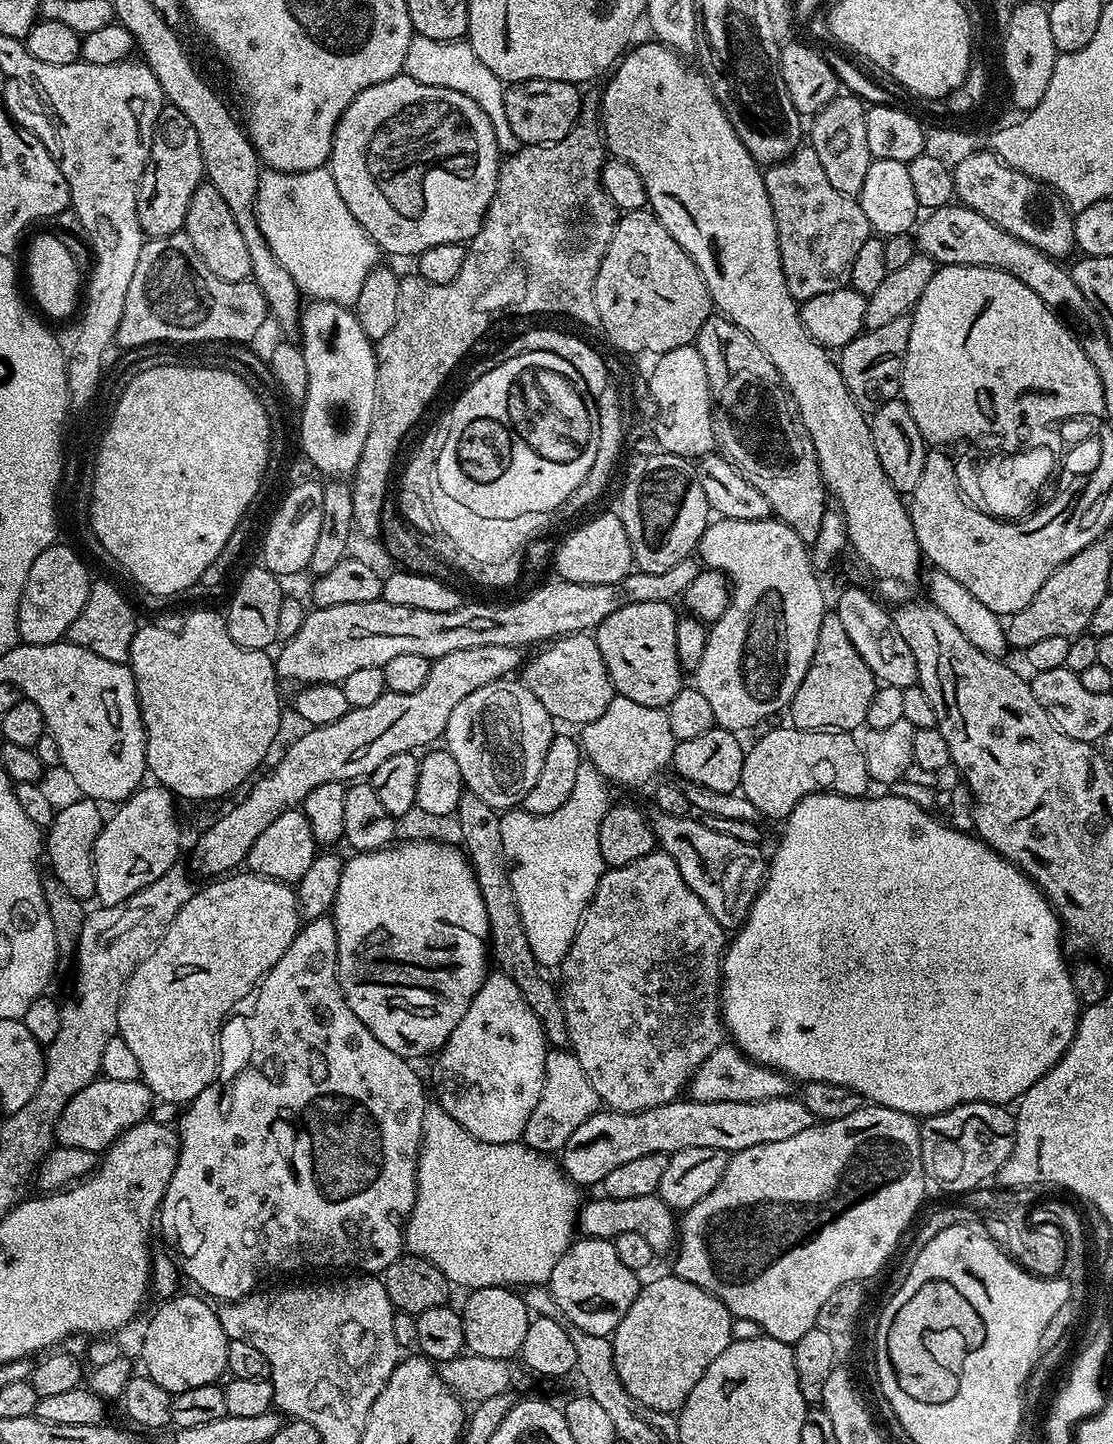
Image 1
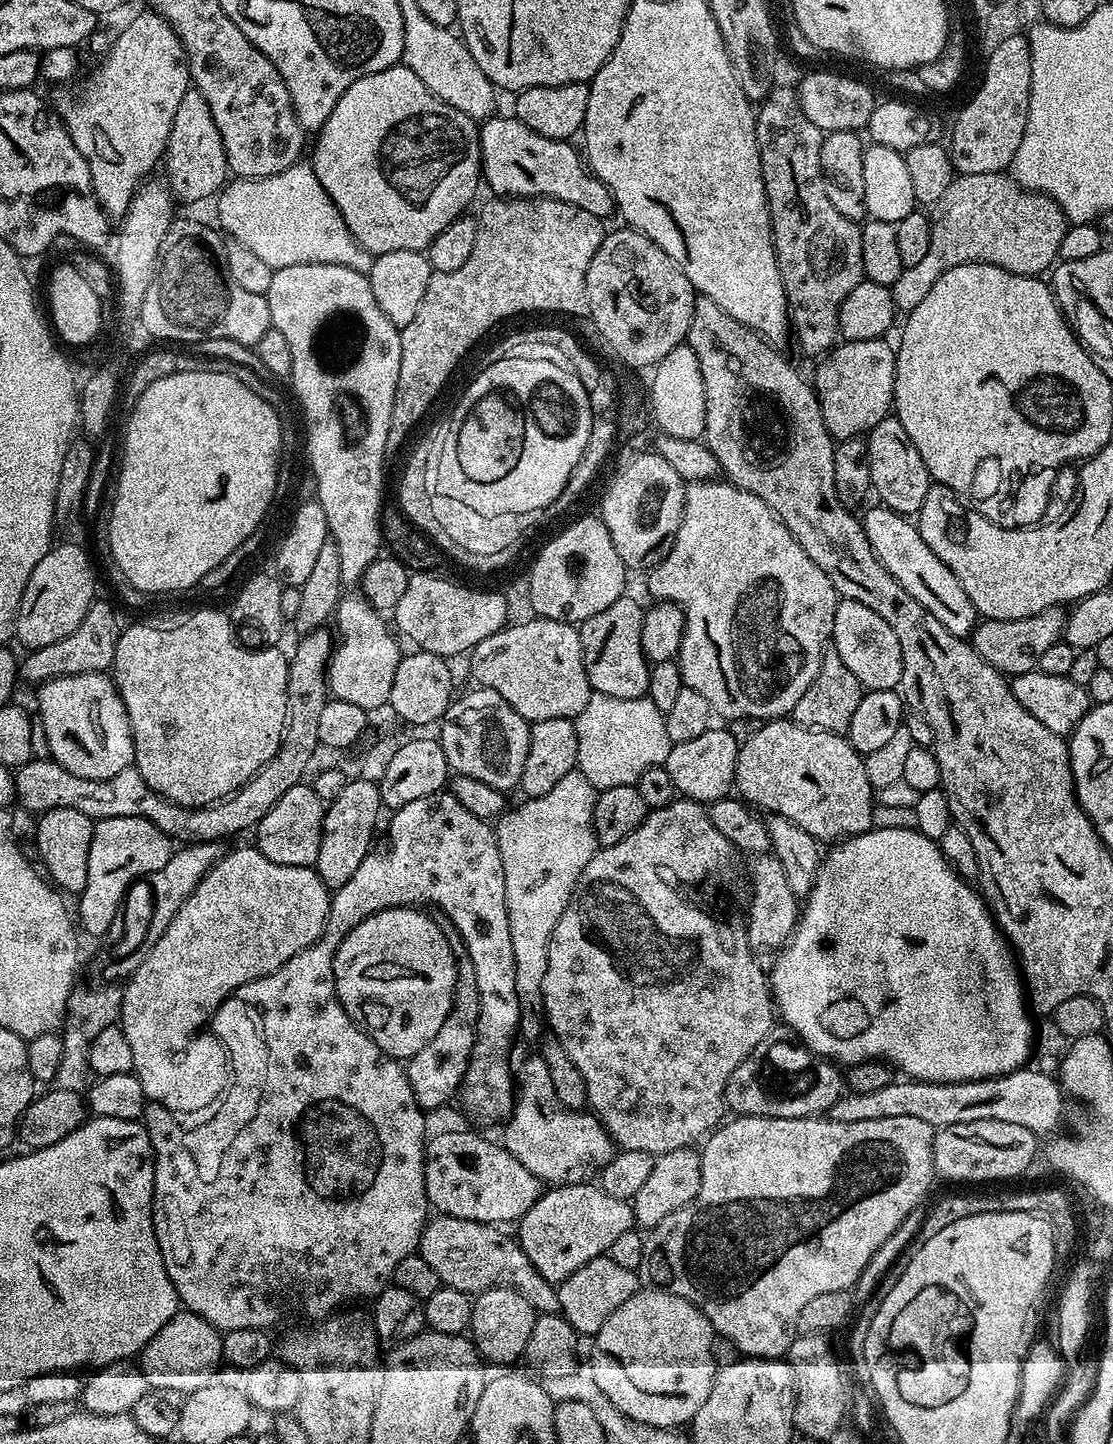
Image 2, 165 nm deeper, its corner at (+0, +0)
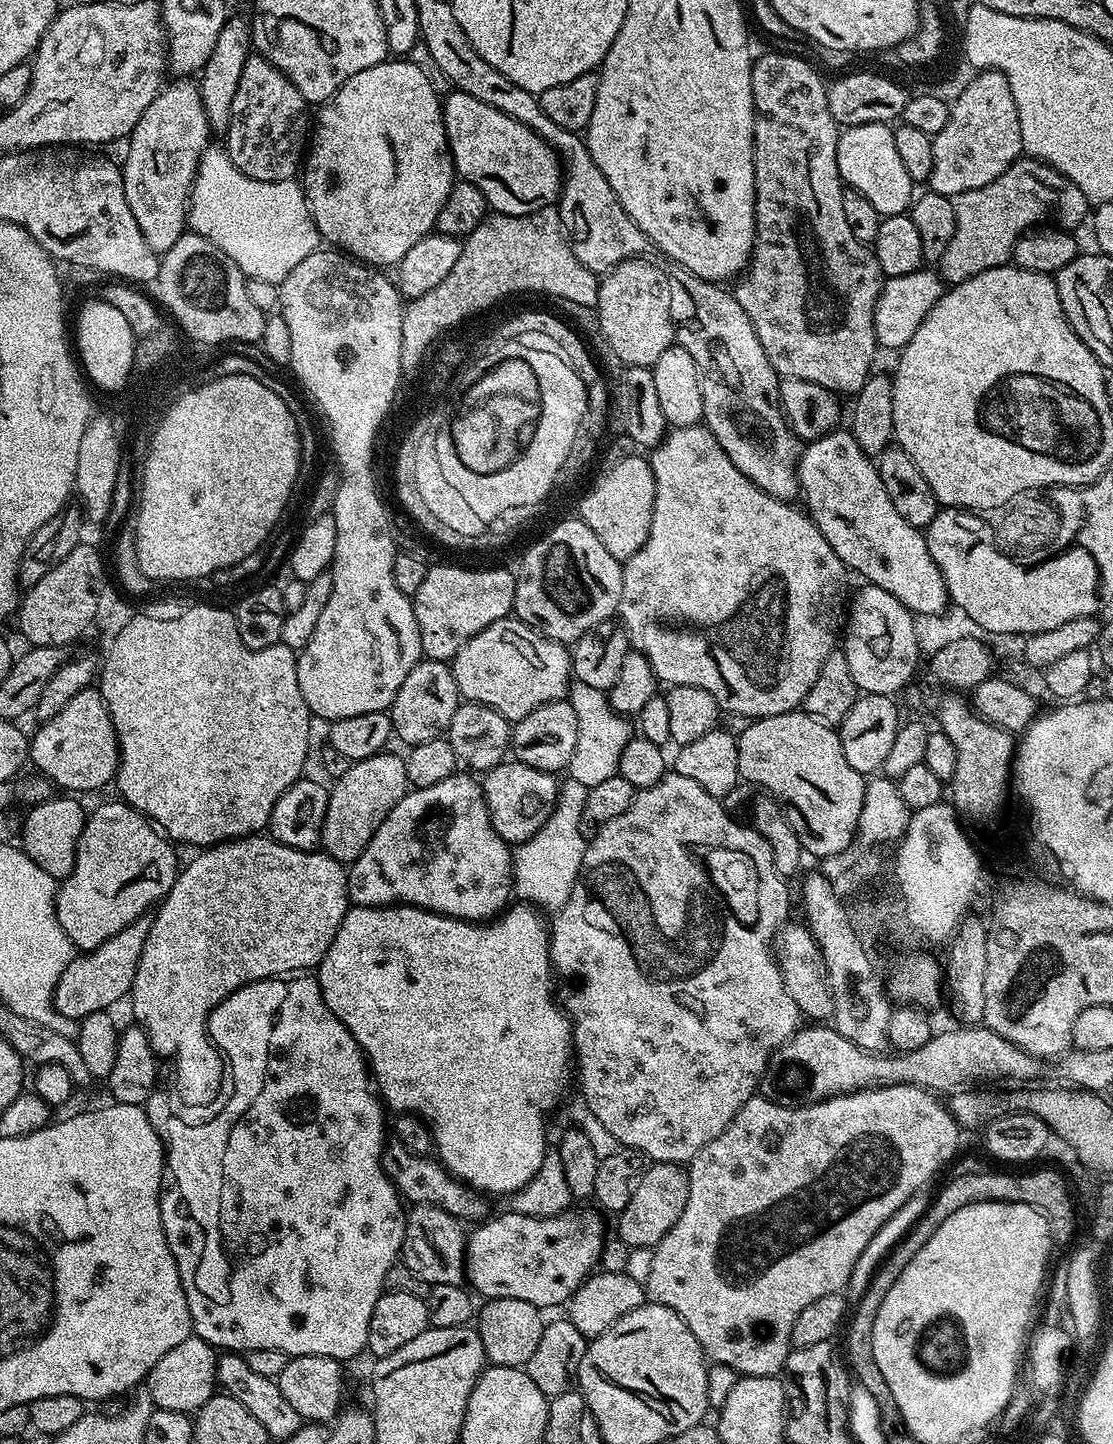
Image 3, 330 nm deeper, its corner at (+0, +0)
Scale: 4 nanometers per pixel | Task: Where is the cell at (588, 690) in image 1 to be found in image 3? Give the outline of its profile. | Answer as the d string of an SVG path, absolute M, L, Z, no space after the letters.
M515 618L499 620L486 626L486 630L474 634L474 638L462 646L460 653L452 657L450 667L454 682L465 701L498 710L498 714L510 722L526 718L526 714L538 710L538 706L565 699L569 695L569 685L574 680L571 651L560 641L551 640L543 632L538 632Z

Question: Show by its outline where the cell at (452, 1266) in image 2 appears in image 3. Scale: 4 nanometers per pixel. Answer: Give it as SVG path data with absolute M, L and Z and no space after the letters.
M437 1204L409 1207L404 1218L403 1264L430 1286L460 1284L466 1276L466 1232L460 1228L463 1228L461 1221Z

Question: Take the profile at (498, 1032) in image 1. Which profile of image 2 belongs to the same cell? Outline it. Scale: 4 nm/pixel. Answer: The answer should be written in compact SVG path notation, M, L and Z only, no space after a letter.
M445 790L443 792L435 792L430 794L430 798L418 798L414 802L409 802L407 806L395 809L391 813L392 821L388 824L388 837L384 840L384 845L373 847L367 854L366 858L362 858L362 863L359 864L358 870L354 870L354 875L348 879L341 886L341 888L335 889L331 893L332 901L330 902L330 910L328 911L328 917L326 918L326 926L322 930L320 939L316 940L310 946L306 946L298 954L294 954L294 958L290 958L281 968L270 973L269 976L263 976L257 980L251 980L246 982L242 987L242 1000L250 1012L252 1012L252 1026L258 1034L258 1038L262 1040L262 1046L264 1046L264 1054L266 1054L266 1070L276 1070L276 1074L280 1074L282 1078L282 1124L228 1124L228 1110L226 1108L218 1108L213 1114L215 1114L205 1124L200 1124L197 1128L184 1129L180 1125L181 1117L172 1113L168 1108L162 1107L160 1104L149 1103L144 1110L142 1117L142 1123L144 1129L148 1131L148 1137L152 1143L152 1155L156 1157L156 1173L154 1174L154 1198L152 1199L152 1221L154 1222L154 1230L156 1231L156 1241L160 1247L160 1253L164 1259L164 1265L166 1270L170 1274L170 1282L174 1282L174 1290L180 1295L181 1305L187 1311L193 1312L201 1316L206 1322L210 1322L221 1333L226 1333L234 1330L254 1330L255 1328L263 1330L272 1330L275 1324L280 1324L283 1320L292 1320L297 1316L300 1320L312 1320L311 1322L323 1322L328 1319L329 1316L339 1313L343 1304L348 1304L351 1300L365 1300L365 1302L371 1301L380 1293L380 1291L386 1287L389 1287L394 1270L398 1266L398 1262L402 1262L402 1258L413 1255L420 1247L420 1235L424 1229L424 1225L428 1223L430 1219L430 1205L426 1198L426 1178L424 1177L424 1150L426 1147L426 1135L424 1136L424 1117L426 1112L420 1107L418 1101L415 1100L414 1090L411 1089L410 1082L408 1081L407 1074L405 1072L405 1065L401 1063L399 1059L387 1056L386 1053L378 1047L368 1037L368 1033L360 1027L359 1024L355 1024L350 1017L346 1014L346 1010L340 1005L340 999L336 993L336 979L334 978L334 958L336 957L336 947L346 938L346 934L350 934L350 930L354 930L354 926L358 926L358 922L362 922L366 918L370 918L376 912L381 912L384 908L402 908L405 906L428 906L424 904L433 904L436 908L441 908L439 911L443 915L448 916L450 922L458 930L458 934L465 940L466 950L469 951L470 958L473 959L474 969L477 970L477 982L478 982L478 998L480 999L480 1019L477 1022L476 1028L476 1044L473 1046L472 1059L469 1062L468 1069L465 1072L464 1080L460 1084L458 1093L458 1102L460 1100L460 1108L473 1120L476 1124L496 1124L499 1122L507 1121L510 1115L512 1115L512 1107L514 1101L514 1068L508 1065L508 1055L512 1052L512 1039L518 1036L518 1029L520 1026L520 1017L522 1015L522 1009L520 1006L520 999L518 998L518 990L516 989L516 967L514 966L514 942L510 942L510 918L508 917L508 911L506 910L506 878L502 874L502 854L498 850L498 838L496 837L496 829L491 823L482 818L478 818L474 814L470 814L470 810L466 810L466 806L462 806L462 802L458 802L458 798L452 796L451 791Z

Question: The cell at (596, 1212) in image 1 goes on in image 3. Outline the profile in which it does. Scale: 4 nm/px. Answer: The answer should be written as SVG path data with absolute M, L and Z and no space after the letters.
M588 1208L572 1211L565 1210L559 1216L532 1217L505 1210L501 1216L493 1215L473 1227L476 1229L466 1240L467 1283L488 1300L522 1298L522 1302L530 1302L541 1310L555 1304L567 1305L576 1287L597 1267L606 1239L605 1217L599 1211L591 1212Z

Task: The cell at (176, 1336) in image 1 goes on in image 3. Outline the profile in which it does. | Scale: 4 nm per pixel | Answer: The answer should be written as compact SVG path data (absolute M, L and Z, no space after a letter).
M195 1334L188 1336L186 1342L174 1346L174 1350L162 1354L162 1358L158 1358L158 1362L150 1370L146 1381L146 1387L153 1405L175 1412L187 1412L189 1414L199 1412L200 1407L217 1391L217 1359L217 1349Z

